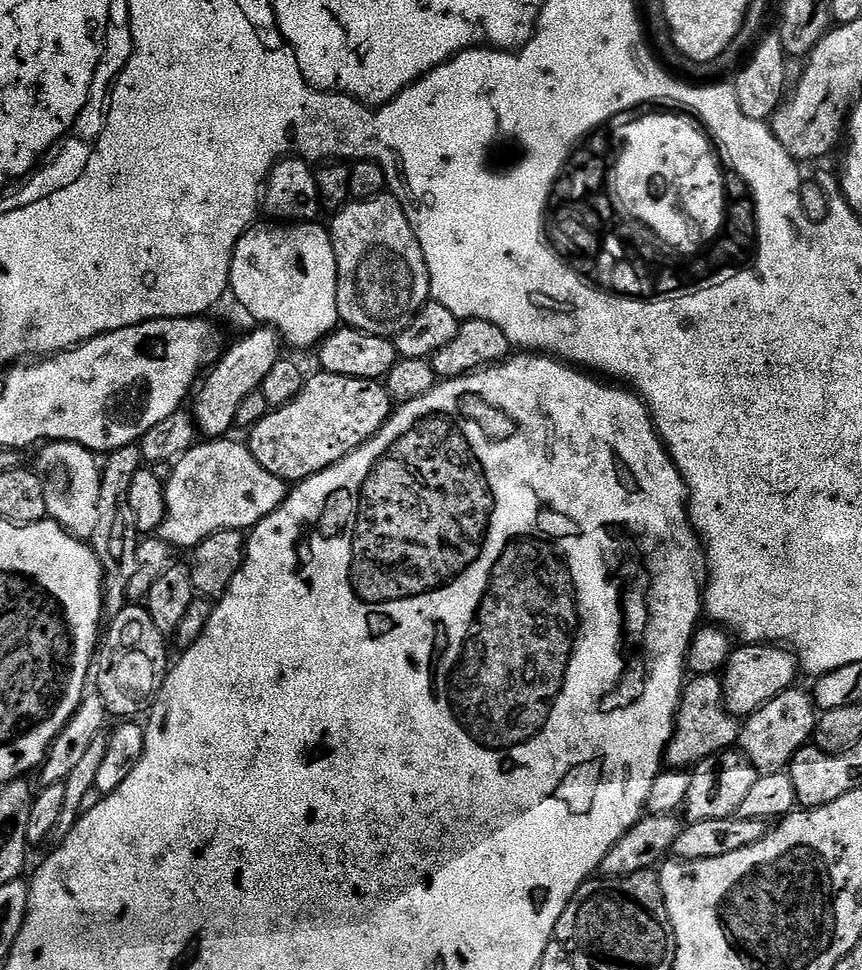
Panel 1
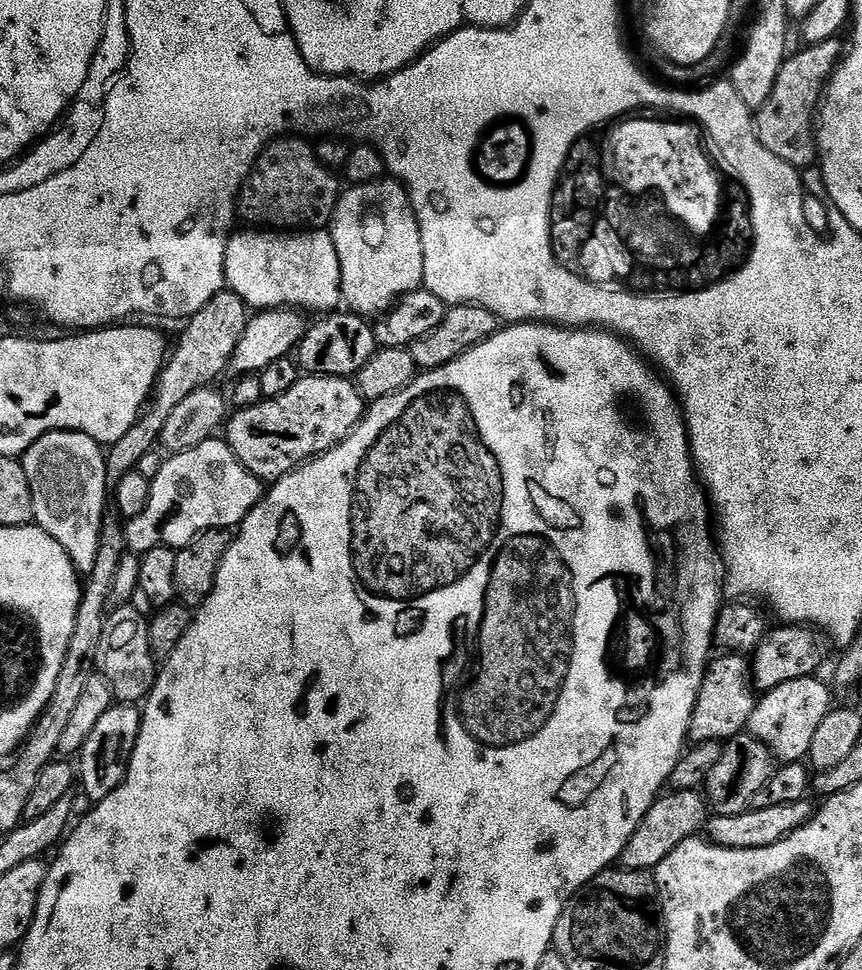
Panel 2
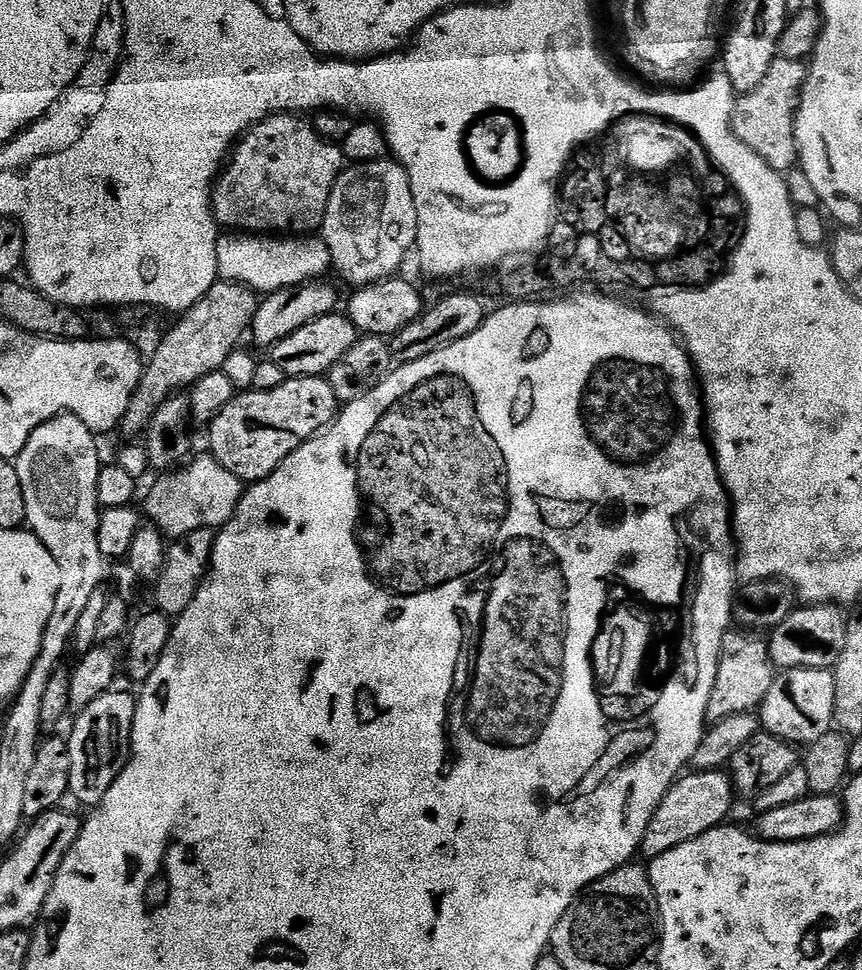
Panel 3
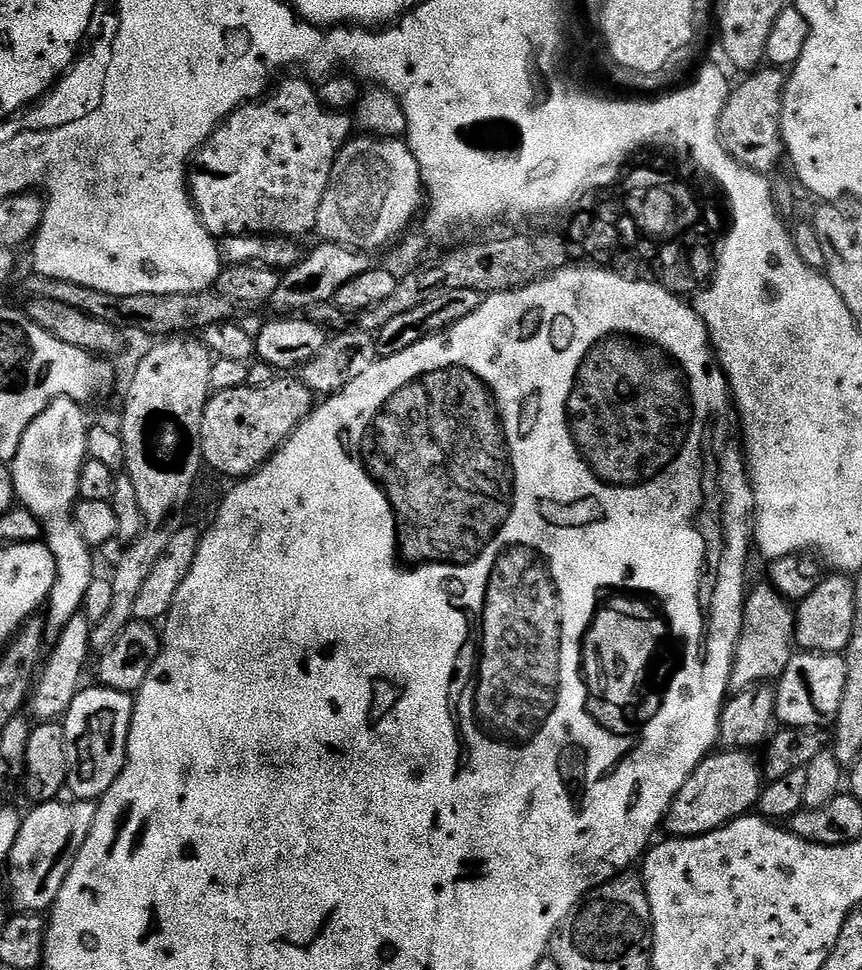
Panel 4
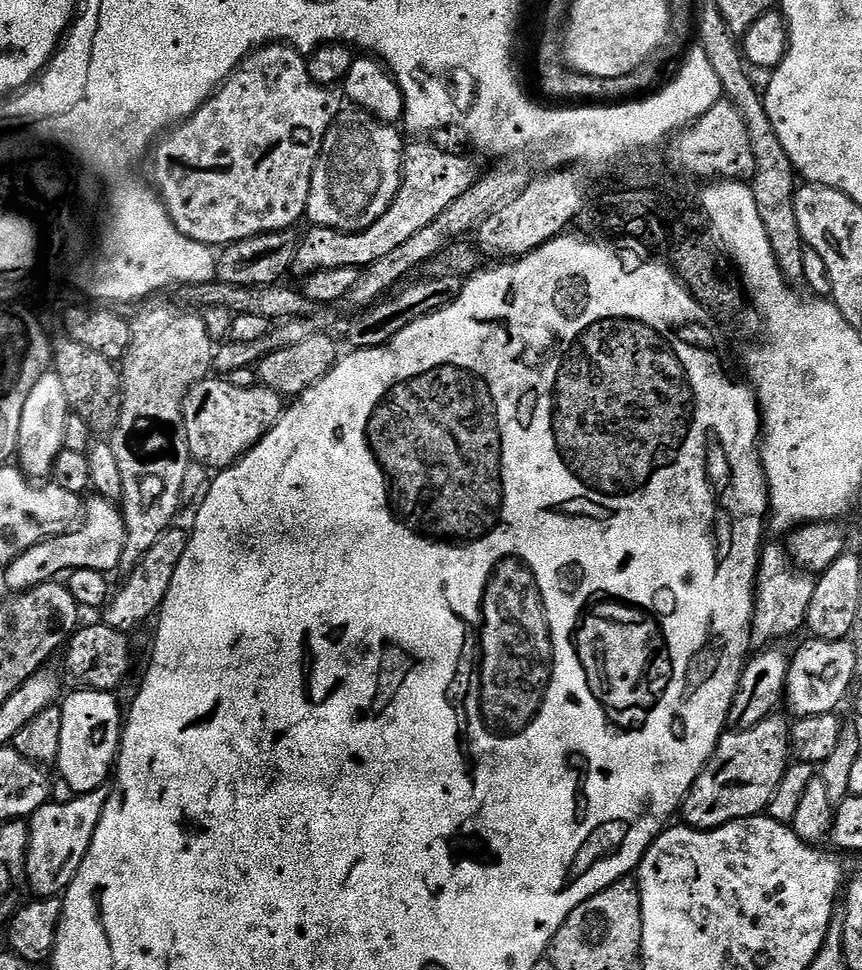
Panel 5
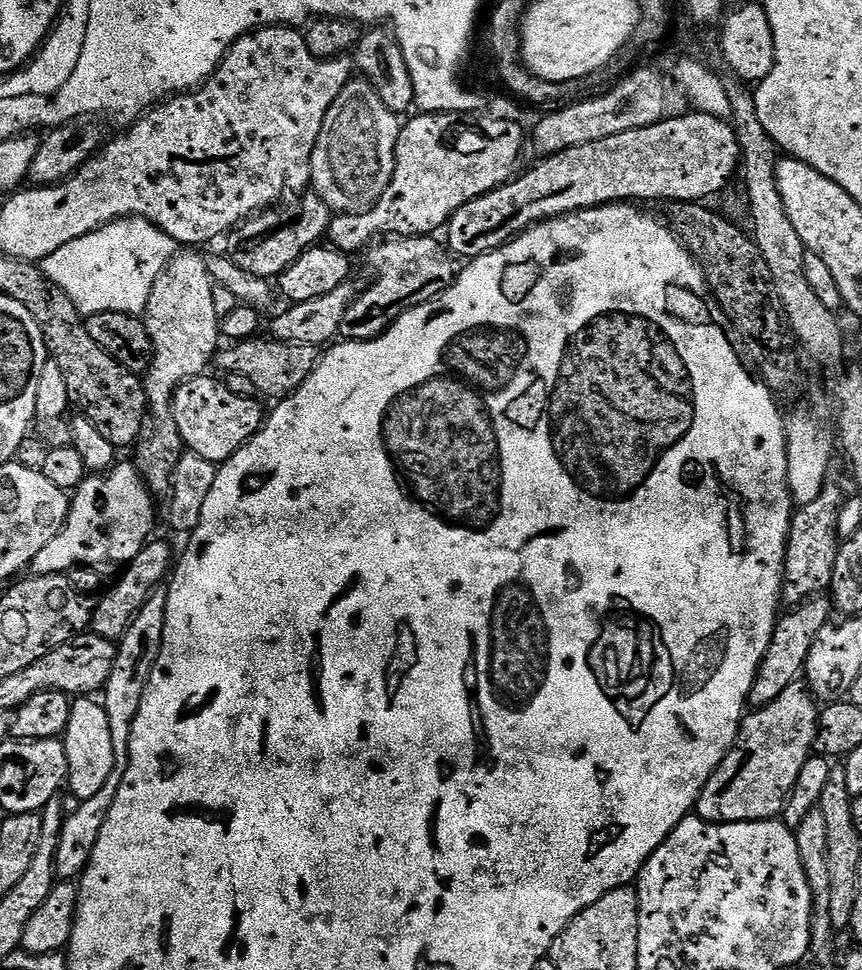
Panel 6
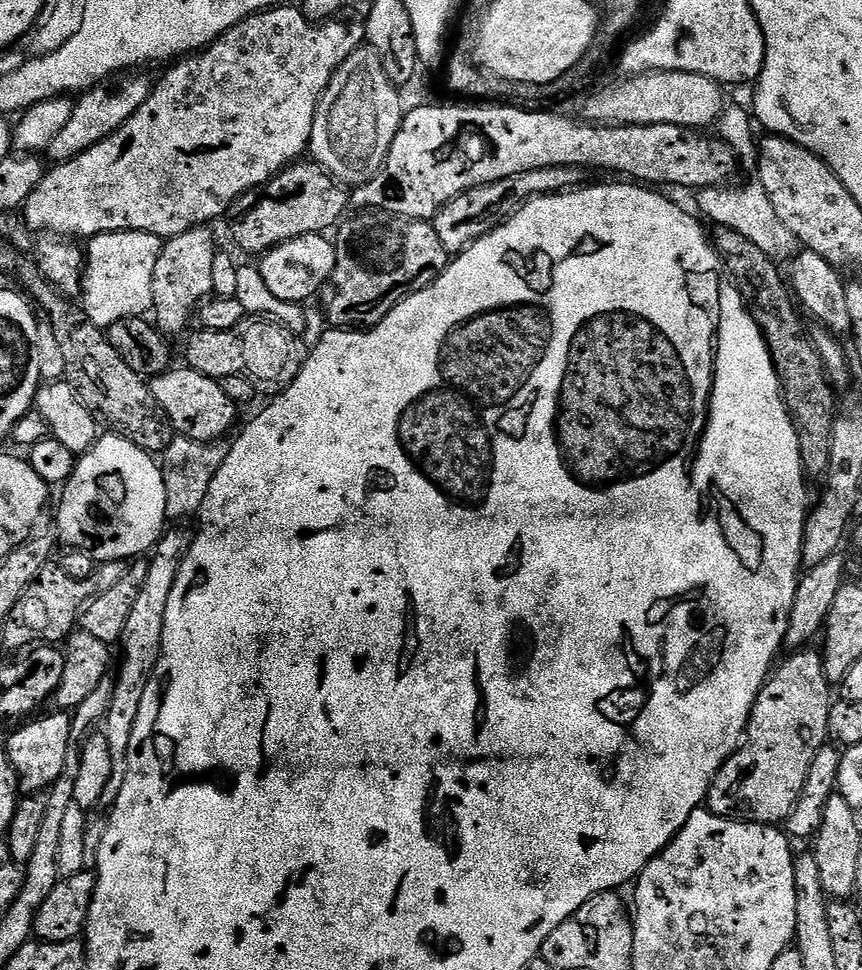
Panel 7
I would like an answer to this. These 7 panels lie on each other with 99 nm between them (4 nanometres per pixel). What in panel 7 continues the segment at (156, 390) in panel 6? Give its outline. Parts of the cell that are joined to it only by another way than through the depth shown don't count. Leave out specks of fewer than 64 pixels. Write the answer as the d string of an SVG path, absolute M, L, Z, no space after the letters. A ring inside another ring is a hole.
M211 227L191 228L177 236L167 237L163 241L162 247L156 253L156 265L152 275L152 308L156 312L154 324L165 337L173 338L179 332L189 331L188 323L193 323L198 309L213 295L213 265L214 258L218 253L216 246L216 236L212 233Z

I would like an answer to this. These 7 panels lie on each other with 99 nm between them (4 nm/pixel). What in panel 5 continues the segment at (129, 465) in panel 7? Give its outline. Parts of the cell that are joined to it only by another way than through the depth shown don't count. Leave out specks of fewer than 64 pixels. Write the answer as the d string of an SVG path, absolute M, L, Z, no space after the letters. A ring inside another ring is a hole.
M103 498L95 499L89 502L88 508L86 504L86 515L82 520L83 527L69 532L67 536L54 536L51 540L42 541L38 546L23 552L15 562L3 569L2 576L8 583L10 593L21 594L31 588L37 588L40 584L55 581L59 577L56 576L59 572L67 574L78 568L97 567L98 561L92 557L92 551L96 548L96 528L120 528L123 524L125 527L126 520L121 509L119 512L113 501Z

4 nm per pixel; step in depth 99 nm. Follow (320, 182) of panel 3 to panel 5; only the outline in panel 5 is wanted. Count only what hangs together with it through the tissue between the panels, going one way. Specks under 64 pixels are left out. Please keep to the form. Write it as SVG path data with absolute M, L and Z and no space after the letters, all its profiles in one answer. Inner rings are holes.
M265 44L263 48L256 49L228 77L219 91L212 95L191 118L182 124L177 124L155 145L156 181L154 184L164 204L167 205L168 211L172 213L172 221L176 223L180 232L186 234L194 243L202 242L209 246L217 246L216 244L227 246L236 243L237 240L245 240L251 236L261 236L267 232L287 232L295 229L297 227L295 224L300 219L302 221L305 219L310 202L312 175L315 174L321 163L322 153L325 151L326 141L333 131L334 122L339 121L345 108L345 93L335 87L316 82L308 69L305 53L299 52L291 44Z

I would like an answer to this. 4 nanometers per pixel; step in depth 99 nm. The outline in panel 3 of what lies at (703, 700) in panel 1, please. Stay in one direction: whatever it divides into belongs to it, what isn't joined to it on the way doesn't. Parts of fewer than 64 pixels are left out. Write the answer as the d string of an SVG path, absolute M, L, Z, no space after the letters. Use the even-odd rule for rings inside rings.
M729 630L724 635L714 690L710 690L710 702L706 706L708 724L714 725L738 714L755 713L764 703L766 694L770 694L770 686L776 681L777 675L768 653L767 639L744 630Z

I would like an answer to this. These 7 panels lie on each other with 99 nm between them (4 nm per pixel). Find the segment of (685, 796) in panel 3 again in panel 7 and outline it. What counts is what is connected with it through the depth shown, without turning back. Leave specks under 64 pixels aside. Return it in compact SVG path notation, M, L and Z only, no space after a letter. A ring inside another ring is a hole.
M812 650L793 651L791 653L792 657L790 657L784 665L781 663L779 667L771 673L770 678L764 681L764 689L758 694L758 698L752 707L752 713L748 716L748 730L744 733L744 738L740 747L729 756L728 761L718 770L714 782L710 786L708 799L706 801L706 807L709 812L714 813L716 816L724 816L727 820L742 820L754 824L780 826L783 825L784 821L788 819L788 815L794 810L794 806L802 794L802 786L806 786L806 774L810 774L810 762L814 762L814 754L818 754L818 750L825 747L826 741L829 739L828 715L834 703L833 697L828 697L830 685L828 679L824 677L823 655L821 655L819 651L808 651Z

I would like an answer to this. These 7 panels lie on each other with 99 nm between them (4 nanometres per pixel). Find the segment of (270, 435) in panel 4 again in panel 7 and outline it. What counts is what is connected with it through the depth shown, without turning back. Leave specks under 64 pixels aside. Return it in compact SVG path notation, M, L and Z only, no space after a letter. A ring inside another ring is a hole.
M173 367L160 376L151 377L150 387L158 406L162 406L162 410L170 418L173 429L181 436L201 441L223 441L227 432L232 427L237 427L238 405L226 396L220 381L195 372L193 368Z

